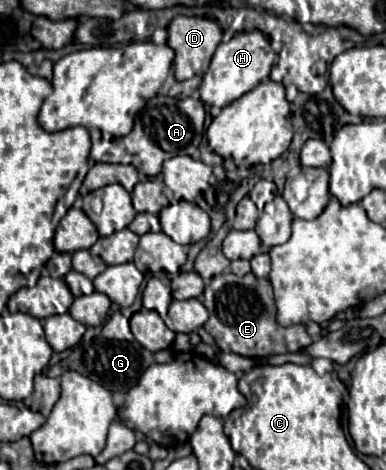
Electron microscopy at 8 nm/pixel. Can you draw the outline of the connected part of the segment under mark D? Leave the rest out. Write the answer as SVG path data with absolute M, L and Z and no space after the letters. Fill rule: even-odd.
M175 16L171 20L171 24L167 26L169 32L169 40L167 44L175 50L175 78L177 80L189 80L191 76L197 74L205 74L211 62L211 56L215 52L215 48L221 42L223 30L215 20L209 18L197 18L197 16Z

